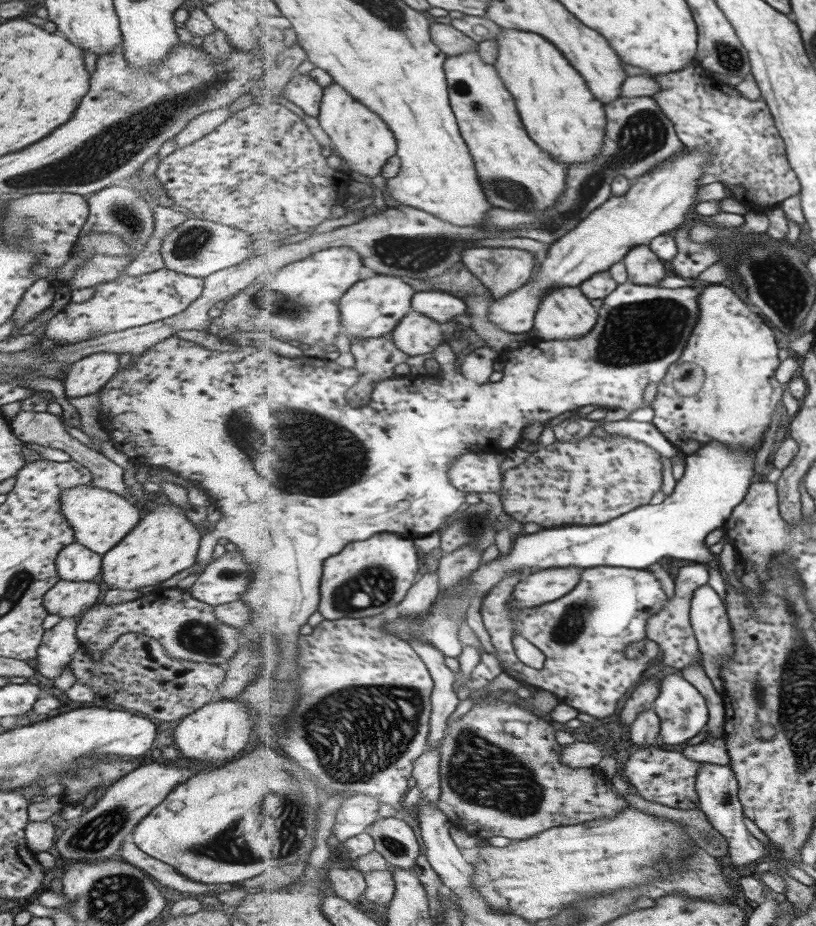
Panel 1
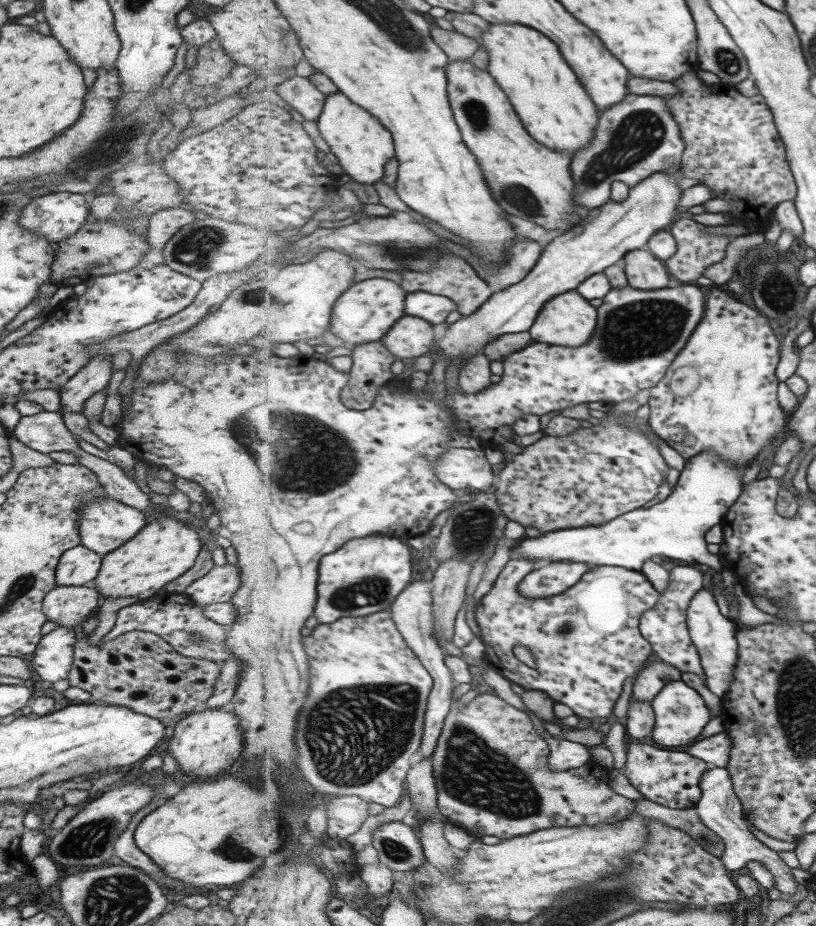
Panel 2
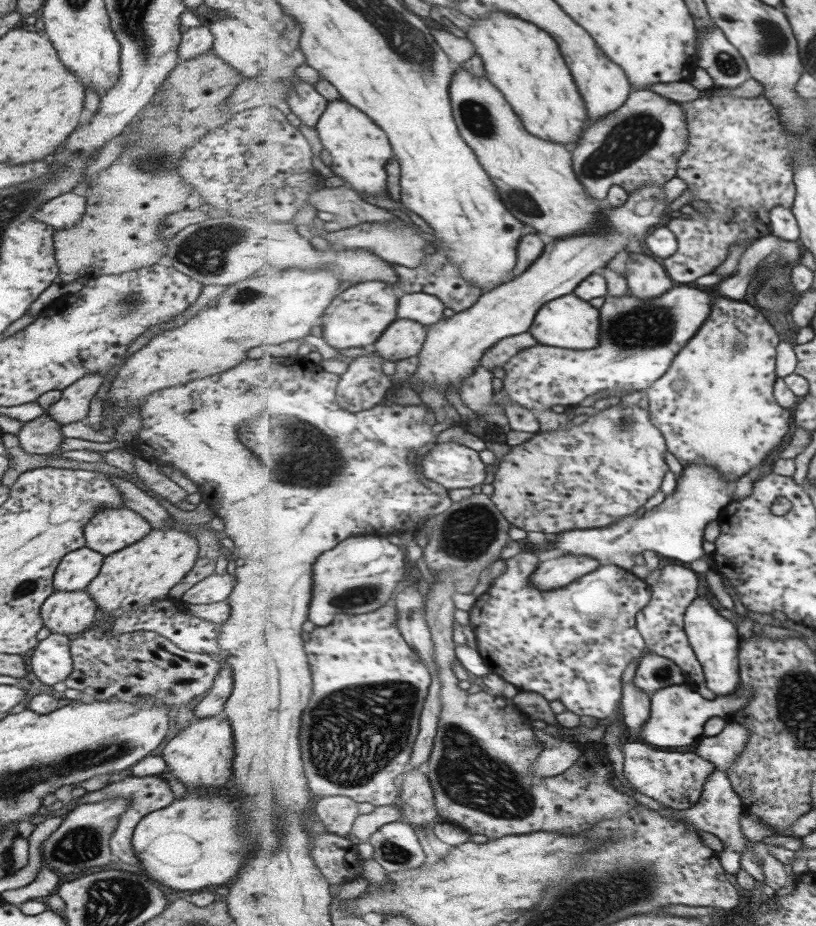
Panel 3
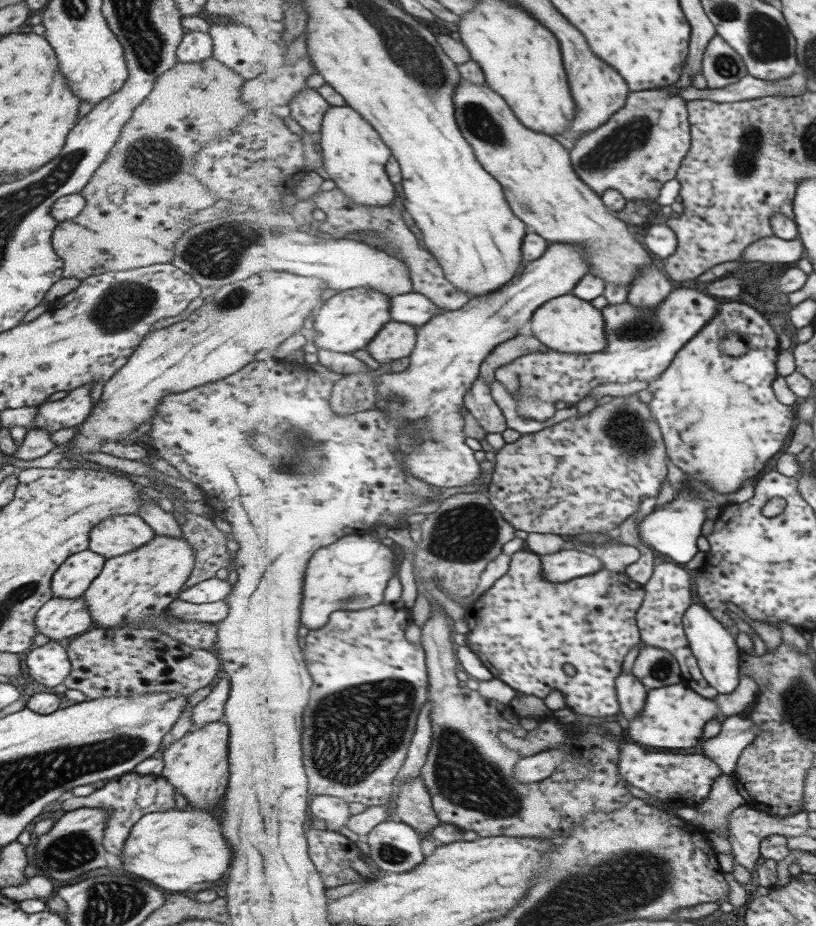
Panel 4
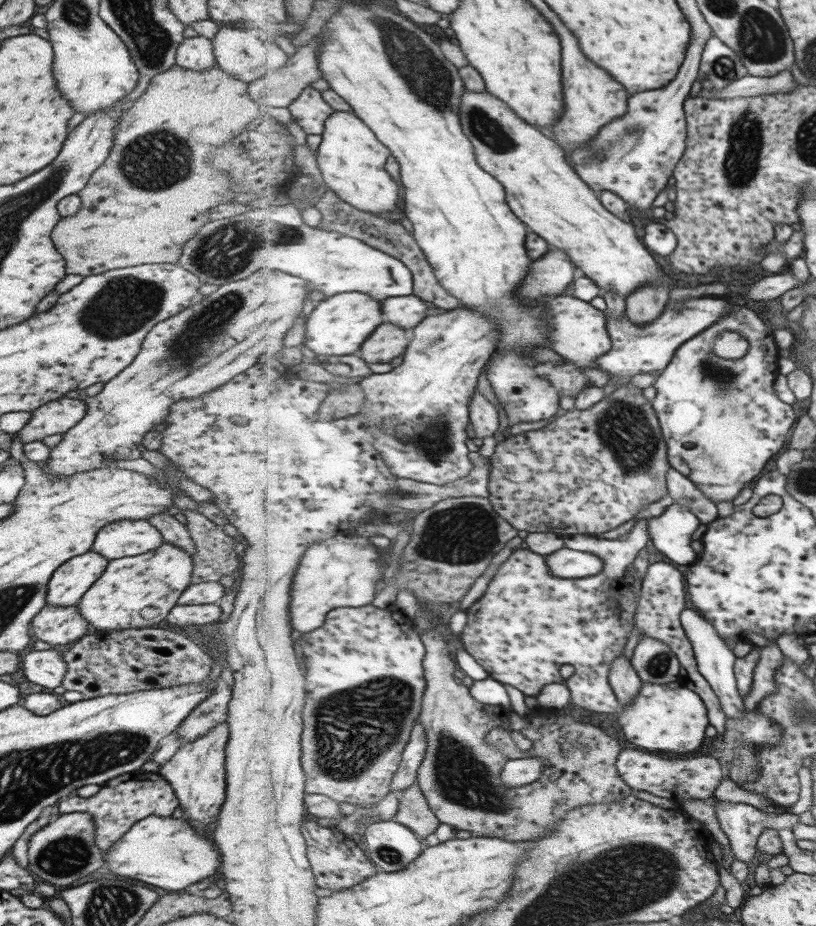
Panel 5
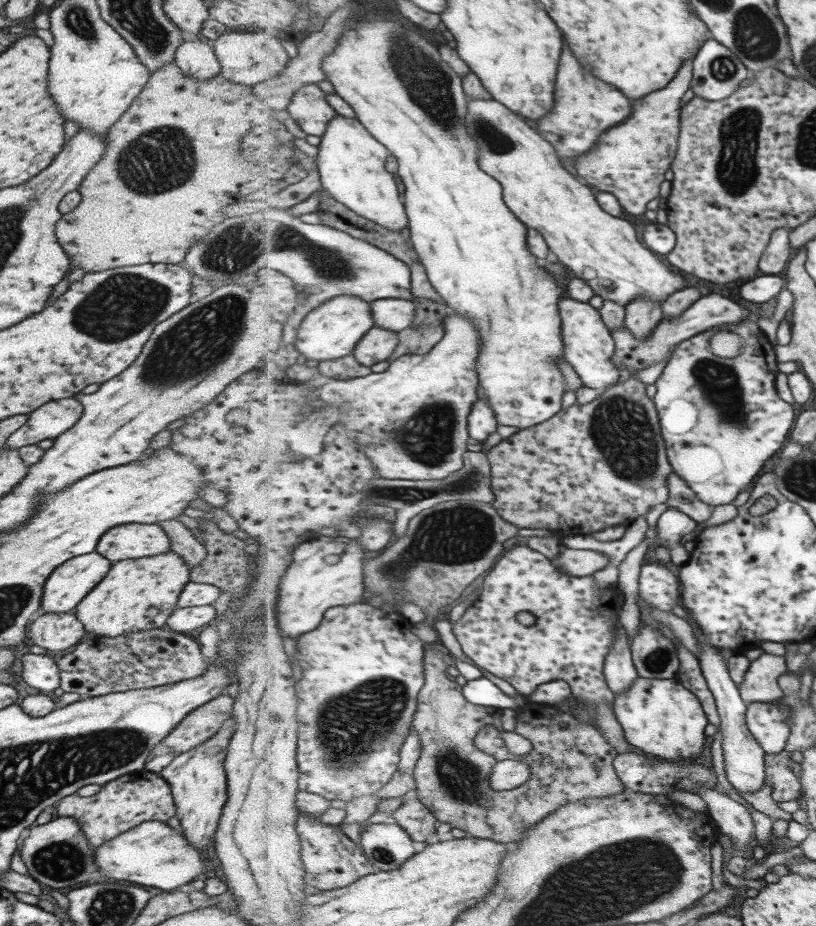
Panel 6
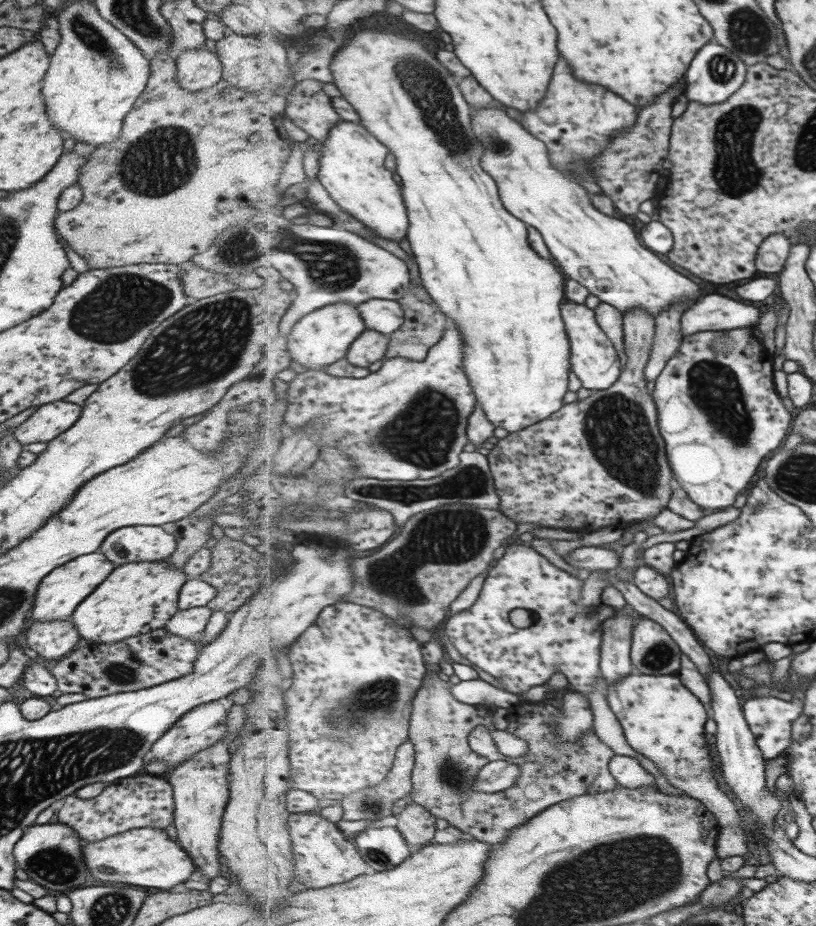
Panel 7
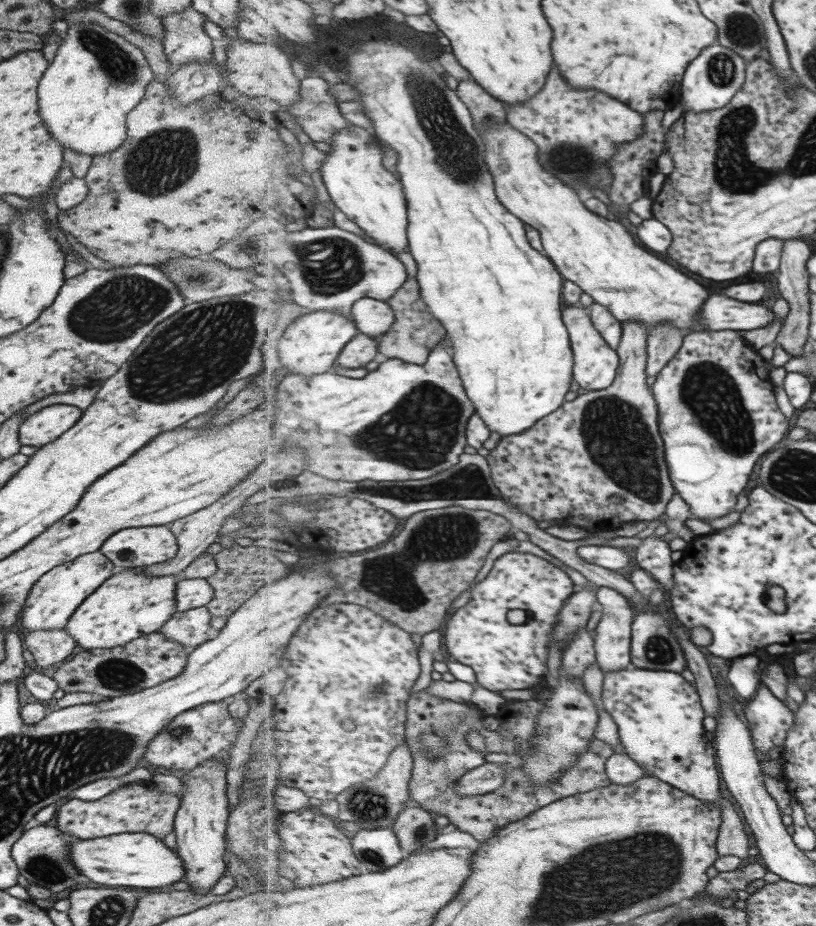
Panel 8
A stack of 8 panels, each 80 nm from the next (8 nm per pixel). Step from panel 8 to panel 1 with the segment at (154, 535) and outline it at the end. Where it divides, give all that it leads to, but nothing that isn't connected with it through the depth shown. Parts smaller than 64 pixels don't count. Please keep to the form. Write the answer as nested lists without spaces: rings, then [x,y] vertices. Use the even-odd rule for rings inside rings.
[[[79,485],[66,488],[58,496],[61,515],[74,532],[74,541],[95,554],[104,555],[137,524],[138,505],[131,504],[117,493],[91,485]]]

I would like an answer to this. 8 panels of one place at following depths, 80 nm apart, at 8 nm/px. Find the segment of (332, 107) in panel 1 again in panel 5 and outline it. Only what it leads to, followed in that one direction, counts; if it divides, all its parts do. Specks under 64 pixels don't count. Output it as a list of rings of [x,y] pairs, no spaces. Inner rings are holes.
[[[335,111],[326,120],[317,150],[317,162],[324,184],[359,210],[400,221],[405,216],[403,212],[396,212],[399,185],[385,170],[390,156],[389,147],[384,146],[375,131],[354,113]]]

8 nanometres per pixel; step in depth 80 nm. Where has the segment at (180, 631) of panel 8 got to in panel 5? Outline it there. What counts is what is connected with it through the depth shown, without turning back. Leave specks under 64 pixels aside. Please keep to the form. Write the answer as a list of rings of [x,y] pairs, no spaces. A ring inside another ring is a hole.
[[[175,603],[164,618],[163,625],[171,629],[190,628],[197,625],[213,627],[219,620],[219,616],[221,616],[221,609],[217,603],[196,605]]]

